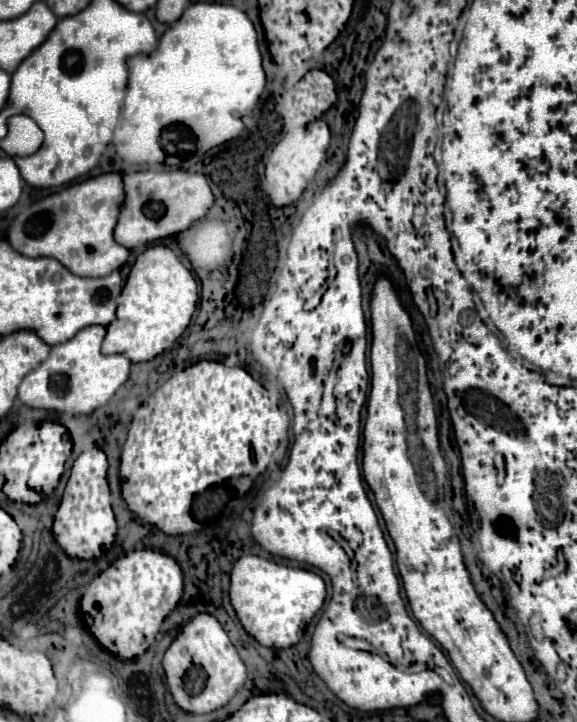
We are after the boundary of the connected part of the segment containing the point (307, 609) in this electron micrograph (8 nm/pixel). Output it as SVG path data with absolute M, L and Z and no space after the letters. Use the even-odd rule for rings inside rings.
M254 554L238 558L230 580L230 602L236 610L236 616L248 634L272 650L294 646L300 640L304 626L322 608L326 598L326 584L312 570L284 566Z

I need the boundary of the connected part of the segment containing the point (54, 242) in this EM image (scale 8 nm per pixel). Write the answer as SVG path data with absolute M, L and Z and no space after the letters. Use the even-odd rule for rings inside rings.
M102 174L96 178L88 178L84 182L76 182L44 200L40 200L38 204L34 204L32 208L24 210L14 226L8 232L8 242L24 256L50 256L60 260L70 272L74 272L76 276L108 276L110 272L118 270L120 266L126 264L130 252L128 248L116 244L112 230L116 226L120 208L124 206L124 184L122 184L122 174Z

